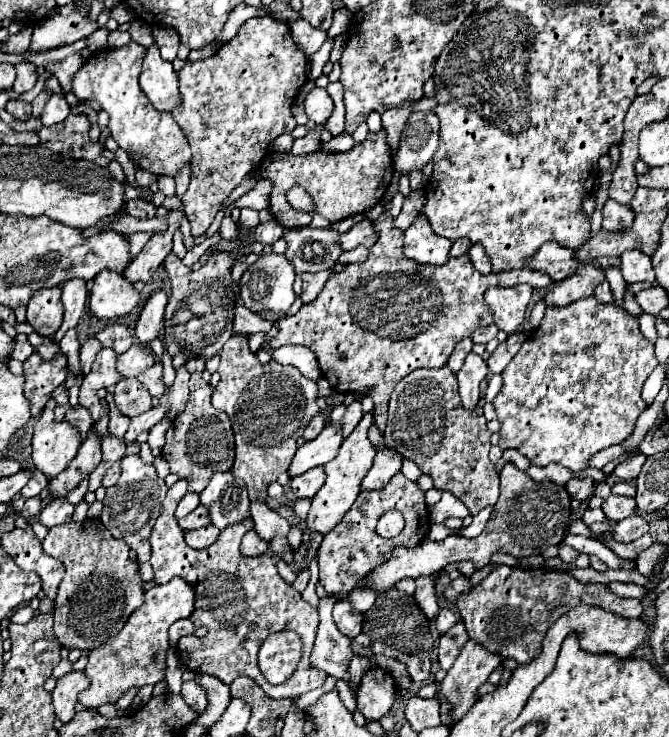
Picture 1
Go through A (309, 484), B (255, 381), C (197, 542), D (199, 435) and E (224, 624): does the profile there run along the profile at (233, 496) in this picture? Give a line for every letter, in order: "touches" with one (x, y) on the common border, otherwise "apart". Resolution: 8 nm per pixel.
A: apart
B: touches (243, 482)
C: touches (216, 527)
D: touches (212, 476)
E: touches (236, 523)

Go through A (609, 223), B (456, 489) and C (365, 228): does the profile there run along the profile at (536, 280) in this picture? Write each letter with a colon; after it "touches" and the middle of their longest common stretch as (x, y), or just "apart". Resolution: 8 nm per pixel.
A: apart
B: touches (396, 385)
C: touches (375, 235)

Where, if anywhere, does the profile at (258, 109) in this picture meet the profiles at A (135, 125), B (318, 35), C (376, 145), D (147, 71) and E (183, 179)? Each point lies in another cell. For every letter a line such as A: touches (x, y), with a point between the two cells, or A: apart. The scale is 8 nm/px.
A: touches (184, 135)
B: touches (295, 43)
C: touches (263, 162)
D: touches (178, 93)
E: touches (189, 181)

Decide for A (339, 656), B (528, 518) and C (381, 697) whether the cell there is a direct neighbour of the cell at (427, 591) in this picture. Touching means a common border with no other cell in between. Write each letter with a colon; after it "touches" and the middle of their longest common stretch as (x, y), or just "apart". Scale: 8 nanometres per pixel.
A: apart
B: touches (425, 574)
C: apart

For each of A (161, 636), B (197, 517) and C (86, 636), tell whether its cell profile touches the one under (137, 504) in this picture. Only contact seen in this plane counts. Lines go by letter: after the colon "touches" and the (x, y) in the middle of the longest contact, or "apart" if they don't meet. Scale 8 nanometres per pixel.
A: apart
B: apart
C: touches (113, 535)

